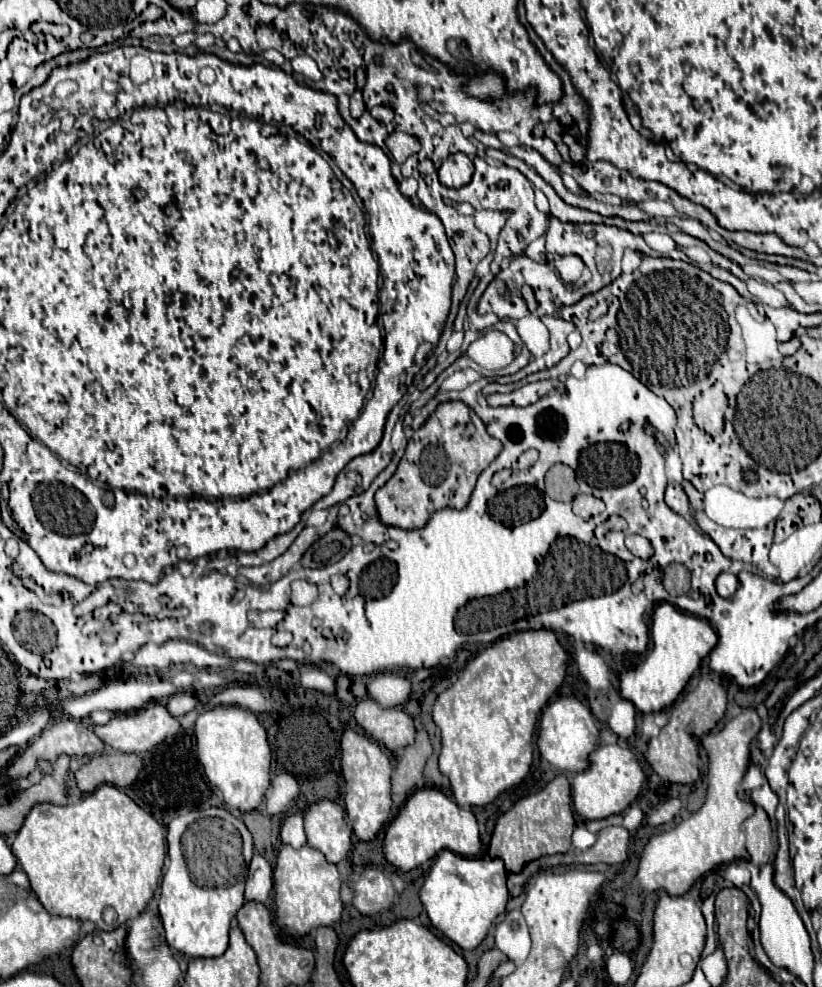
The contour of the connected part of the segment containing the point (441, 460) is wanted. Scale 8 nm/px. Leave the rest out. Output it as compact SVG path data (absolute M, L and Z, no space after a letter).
M463 402L439 404L437 410L431 414L431 418L411 436L405 456L401 458L393 478L375 492L375 506L379 512L379 520L395 528L417 530L427 524L427 520L435 511L443 508L457 508L457 510L465 508L479 474L499 456L501 450L503 450L503 444L485 432L483 422L467 404Z

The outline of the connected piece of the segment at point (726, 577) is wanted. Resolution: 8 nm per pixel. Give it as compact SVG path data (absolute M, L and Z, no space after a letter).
M723 572L723 574L717 578L717 592L719 592L719 596L723 596L723 598L733 596L733 592L737 590L737 586L739 586L737 576L731 574L731 572Z

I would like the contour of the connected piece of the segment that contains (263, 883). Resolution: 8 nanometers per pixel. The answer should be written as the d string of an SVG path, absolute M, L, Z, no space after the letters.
M255 854L249 864L247 884L245 884L245 900L255 900L259 904L269 902L269 894L273 888L273 872L267 860L261 854Z

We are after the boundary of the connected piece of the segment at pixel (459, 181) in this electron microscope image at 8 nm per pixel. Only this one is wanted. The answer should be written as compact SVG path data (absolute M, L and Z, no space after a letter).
M463 152L451 154L439 168L439 182L449 188L461 188L469 184L471 176L473 176L473 162Z

